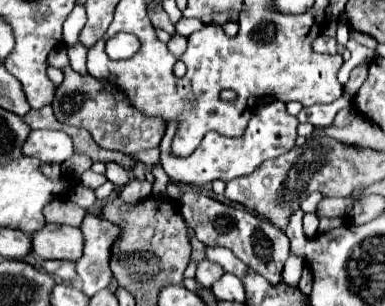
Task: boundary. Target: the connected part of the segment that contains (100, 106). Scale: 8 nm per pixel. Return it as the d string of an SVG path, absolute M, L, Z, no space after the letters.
M65 67L65 79L57 87L55 99L53 99L53 113L57 121L73 125L73 127L83 127L87 129L95 143L103 149L115 149L115 147L131 147L131 153L145 151L145 149L155 149L159 147L163 133L165 133L165 123L155 117L145 117L141 115L135 107L129 105L117 89L107 85L105 81L99 81L91 75L83 77L75 73L71 67Z

